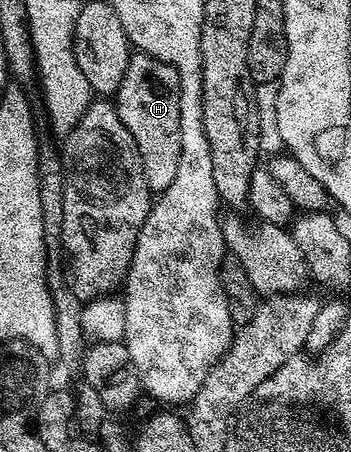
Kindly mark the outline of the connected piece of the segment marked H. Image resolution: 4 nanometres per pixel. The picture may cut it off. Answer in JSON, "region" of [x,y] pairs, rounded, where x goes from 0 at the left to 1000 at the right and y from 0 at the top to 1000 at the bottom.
{"region":[[[410,115],[370,126],[353,173],[322,212],[322,228],[345,270],[379,296],[413,385],[413,403],[433,427],[467,425],[504,385],[504,350],[516,350],[516,208],[504,155]]]}

